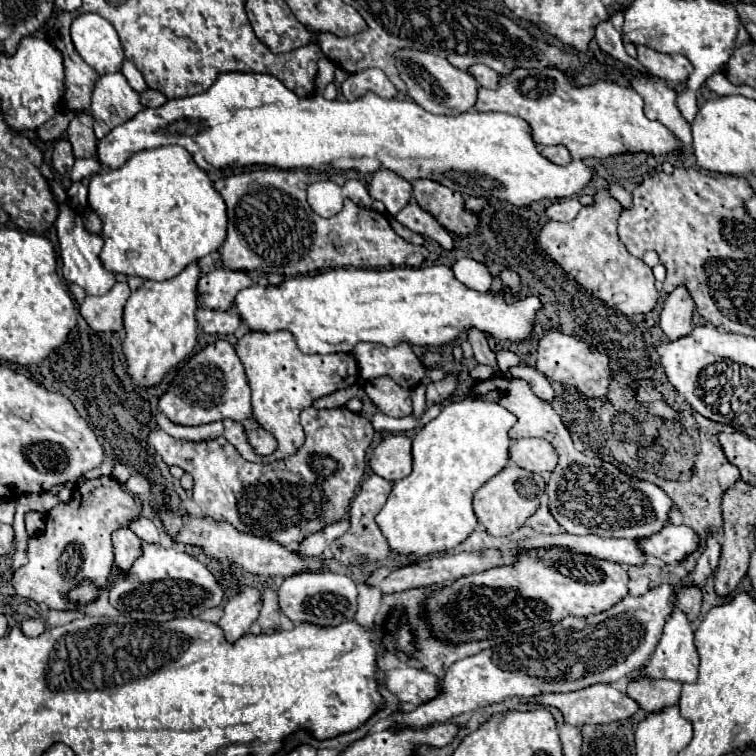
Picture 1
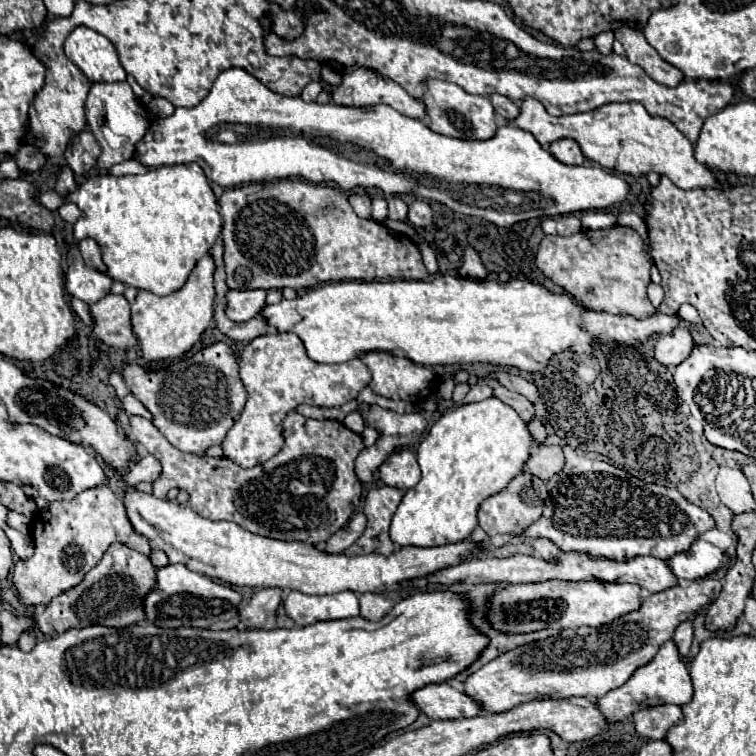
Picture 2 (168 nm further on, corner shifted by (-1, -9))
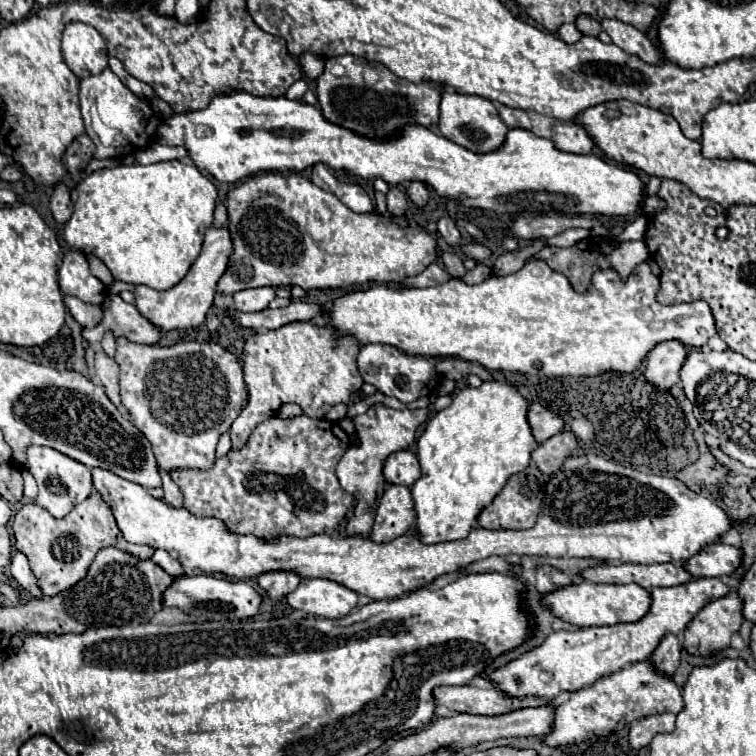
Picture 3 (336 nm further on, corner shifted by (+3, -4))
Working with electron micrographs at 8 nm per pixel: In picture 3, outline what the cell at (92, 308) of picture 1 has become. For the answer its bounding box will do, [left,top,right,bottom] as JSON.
[82,294,162,344]

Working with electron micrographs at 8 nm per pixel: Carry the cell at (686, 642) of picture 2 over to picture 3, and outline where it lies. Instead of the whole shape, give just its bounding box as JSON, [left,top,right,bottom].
[650,636,680,676]

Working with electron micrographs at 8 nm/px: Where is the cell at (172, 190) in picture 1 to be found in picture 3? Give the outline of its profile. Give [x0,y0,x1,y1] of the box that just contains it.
[64,160,216,290]

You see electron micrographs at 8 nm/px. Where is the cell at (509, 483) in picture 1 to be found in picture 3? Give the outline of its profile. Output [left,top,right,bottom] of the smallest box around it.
[478,466,544,530]

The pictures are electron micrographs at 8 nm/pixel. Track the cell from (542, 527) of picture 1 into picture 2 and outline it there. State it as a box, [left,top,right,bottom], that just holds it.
[532,539,558,559]

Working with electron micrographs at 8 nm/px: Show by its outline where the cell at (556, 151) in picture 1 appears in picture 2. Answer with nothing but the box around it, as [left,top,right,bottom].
[548,139,584,163]

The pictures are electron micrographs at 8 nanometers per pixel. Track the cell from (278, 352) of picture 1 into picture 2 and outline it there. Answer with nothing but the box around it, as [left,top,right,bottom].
[222,333,370,467]

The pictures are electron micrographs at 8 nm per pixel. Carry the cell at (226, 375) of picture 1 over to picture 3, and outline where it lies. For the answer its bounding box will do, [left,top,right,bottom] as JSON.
[114,338,248,472]

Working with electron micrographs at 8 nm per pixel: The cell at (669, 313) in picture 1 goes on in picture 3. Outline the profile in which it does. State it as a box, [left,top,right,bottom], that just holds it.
[644,342,686,390]

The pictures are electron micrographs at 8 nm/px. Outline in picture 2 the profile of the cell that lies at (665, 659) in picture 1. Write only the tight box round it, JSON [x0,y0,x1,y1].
[598,639,694,723]

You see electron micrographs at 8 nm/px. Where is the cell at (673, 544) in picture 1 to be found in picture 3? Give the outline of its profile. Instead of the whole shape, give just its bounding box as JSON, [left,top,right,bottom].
[684,544,742,578]

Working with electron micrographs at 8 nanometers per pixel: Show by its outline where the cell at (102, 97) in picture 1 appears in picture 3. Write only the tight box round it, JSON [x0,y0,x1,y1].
[80,68,160,160]

